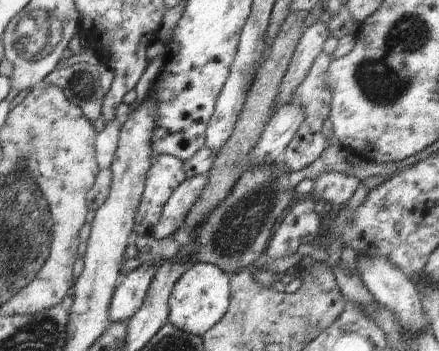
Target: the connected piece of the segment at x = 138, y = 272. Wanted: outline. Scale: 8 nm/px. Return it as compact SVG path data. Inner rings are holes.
M137 262L134 269L122 276L109 308L112 323L128 320L142 306L156 271L152 263Z

